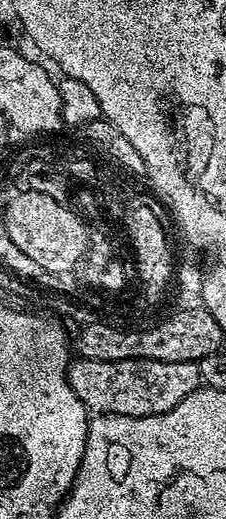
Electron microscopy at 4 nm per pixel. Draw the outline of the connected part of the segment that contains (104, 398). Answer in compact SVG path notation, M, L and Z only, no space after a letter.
M132 357L127 361L95 361L77 358L70 363L67 373L71 390L93 414L143 418L163 414L183 398L202 387L201 366L198 361L161 362Z

